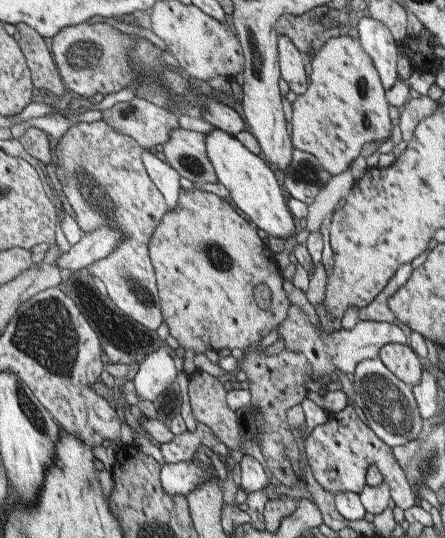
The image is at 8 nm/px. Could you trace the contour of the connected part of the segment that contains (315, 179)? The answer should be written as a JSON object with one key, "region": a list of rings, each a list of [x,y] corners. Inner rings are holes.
{"region":[[[293,148],[290,163],[283,170],[286,191],[298,201],[310,205],[319,189],[331,178],[318,160],[306,151]]]}

